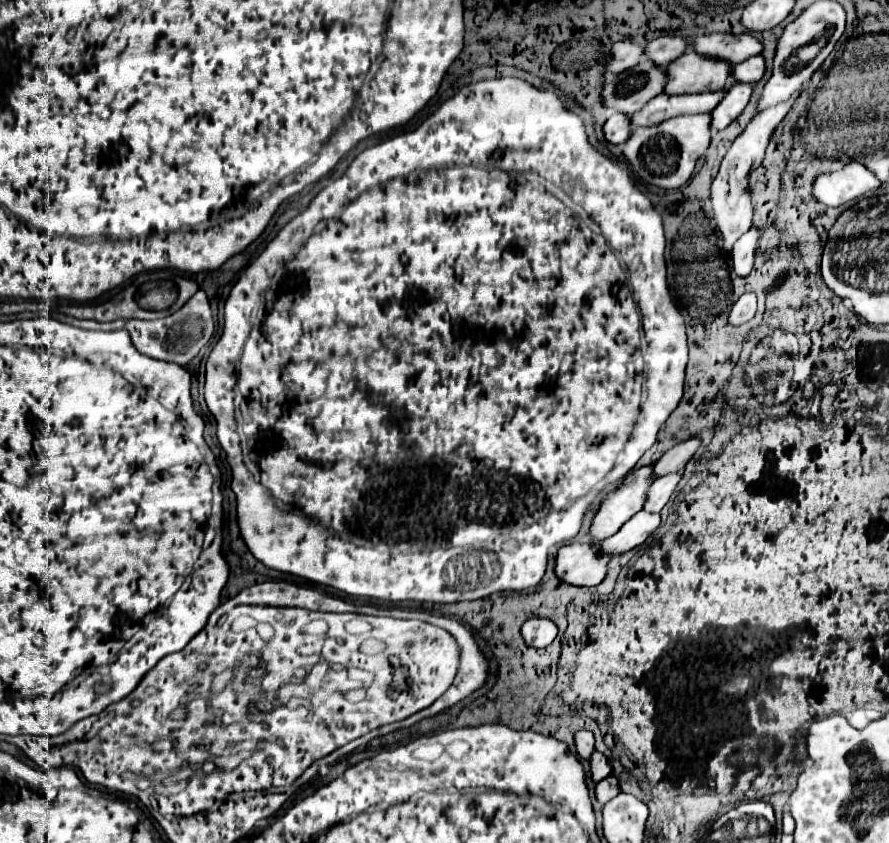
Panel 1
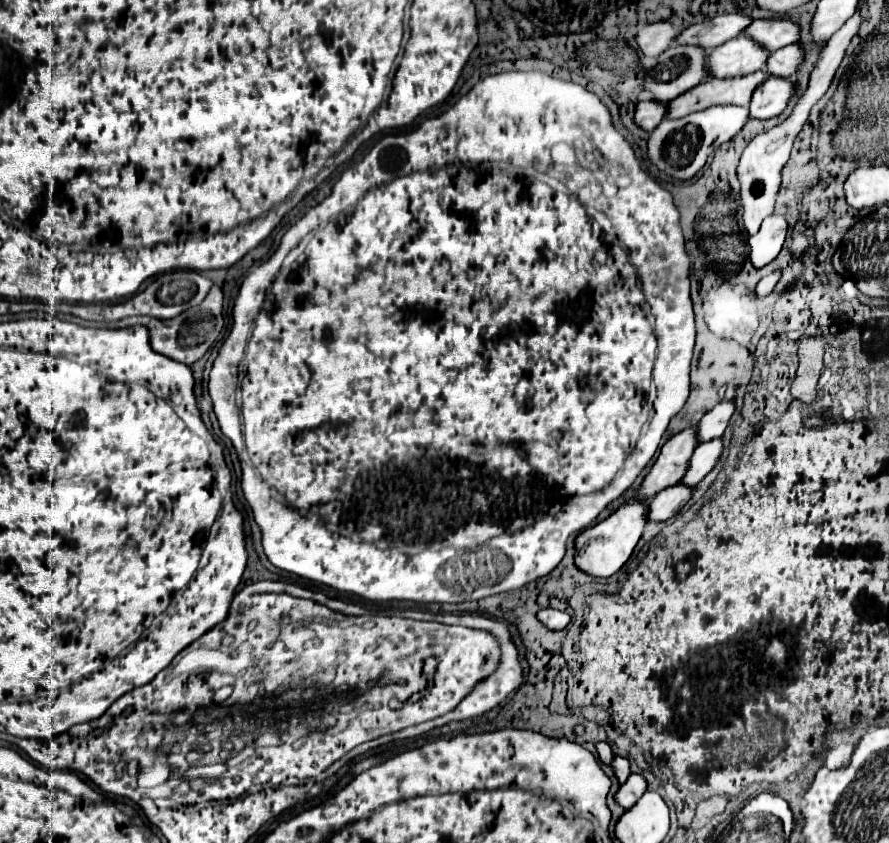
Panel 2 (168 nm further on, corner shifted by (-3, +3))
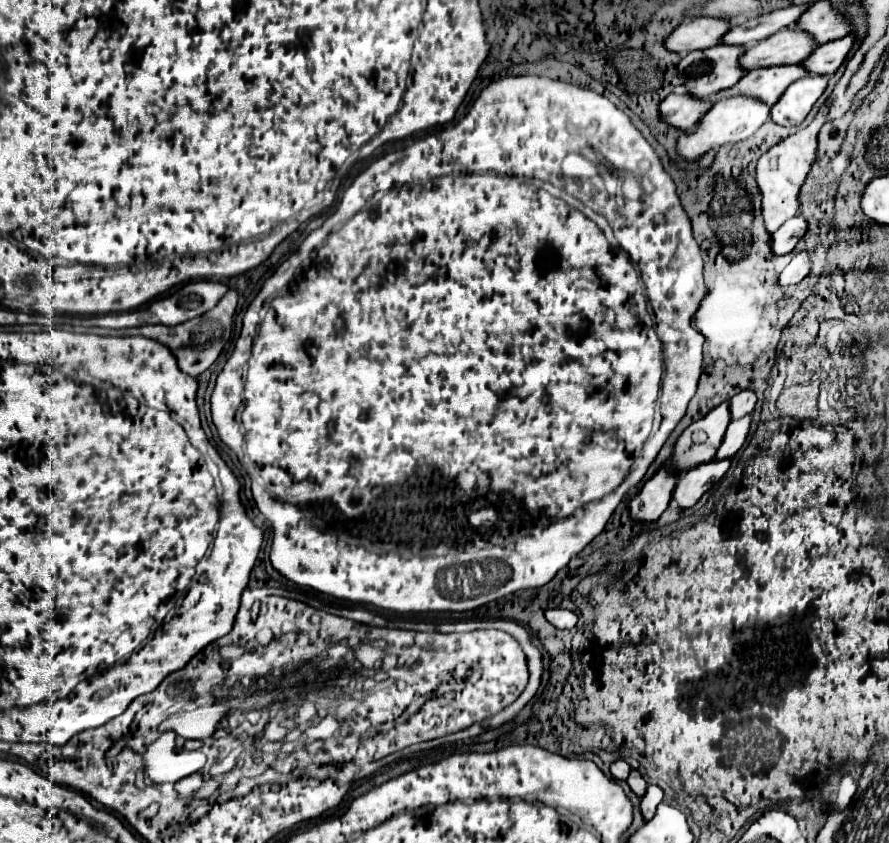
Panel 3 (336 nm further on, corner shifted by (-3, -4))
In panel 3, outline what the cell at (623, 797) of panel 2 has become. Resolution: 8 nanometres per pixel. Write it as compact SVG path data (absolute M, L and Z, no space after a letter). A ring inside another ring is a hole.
M649 785L649 787L647 787L647 795L641 799L641 811L643 811L643 817L645 817L645 819L655 817L657 805L659 805L661 801L663 801L663 789L657 787L657 785Z

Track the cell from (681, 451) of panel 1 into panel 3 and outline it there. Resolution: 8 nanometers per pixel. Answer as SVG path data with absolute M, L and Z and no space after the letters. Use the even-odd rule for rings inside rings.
M745 389L741 393L737 393L731 399L731 417L743 417L743 413L751 413L755 409L757 403L757 393L751 389Z

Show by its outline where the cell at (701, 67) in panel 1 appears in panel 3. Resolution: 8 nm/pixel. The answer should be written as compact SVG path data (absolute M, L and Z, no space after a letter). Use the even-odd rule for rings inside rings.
M781 29L759 45L749 47L747 57L743 57L743 65L747 65L747 69L757 69L759 65L801 63L817 47L819 43L811 37L811 33L803 29Z

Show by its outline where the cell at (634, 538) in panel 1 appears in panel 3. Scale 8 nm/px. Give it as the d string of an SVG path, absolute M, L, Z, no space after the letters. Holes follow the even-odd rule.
M713 459L683 473L673 491L673 503L677 503L681 509L693 507L707 489L711 489L717 481L723 479L729 465L731 459Z

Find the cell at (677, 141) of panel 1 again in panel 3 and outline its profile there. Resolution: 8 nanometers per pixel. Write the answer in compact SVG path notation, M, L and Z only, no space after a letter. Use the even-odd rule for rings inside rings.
M749 95L723 97L715 103L715 109L711 109L711 113L707 113L707 117L703 117L703 121L695 129L685 131L685 135L679 137L679 141L677 141L679 153L681 153L681 157L685 157L685 161L695 161L707 149L717 149L731 141L743 141L743 139L751 137L769 119L769 115L771 115L769 111L771 111L771 107L757 97L749 97Z

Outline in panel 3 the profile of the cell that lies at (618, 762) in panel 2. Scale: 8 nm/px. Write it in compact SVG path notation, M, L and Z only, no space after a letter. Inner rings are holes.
M631 771L631 777L627 779L627 783L629 783L629 787L633 789L633 793L637 793L639 797L643 797L645 793L647 793L647 781L641 777L641 773L639 771Z

